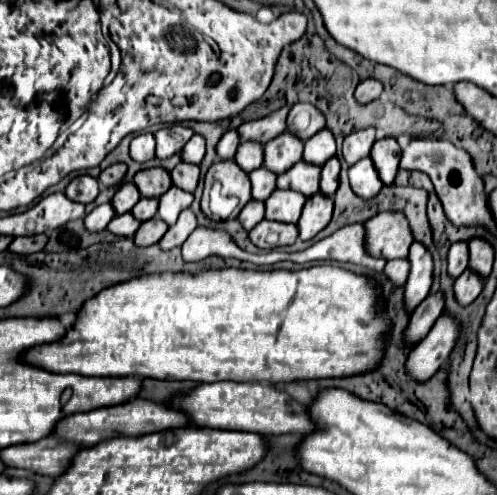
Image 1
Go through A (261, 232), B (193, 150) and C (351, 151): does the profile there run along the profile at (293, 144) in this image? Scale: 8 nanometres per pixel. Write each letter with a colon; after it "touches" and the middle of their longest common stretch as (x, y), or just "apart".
A: apart
B: apart
C: apart

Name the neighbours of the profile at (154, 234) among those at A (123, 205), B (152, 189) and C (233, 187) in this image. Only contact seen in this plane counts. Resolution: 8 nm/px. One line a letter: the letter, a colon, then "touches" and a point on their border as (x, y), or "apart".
A: apart
B: apart
C: apart

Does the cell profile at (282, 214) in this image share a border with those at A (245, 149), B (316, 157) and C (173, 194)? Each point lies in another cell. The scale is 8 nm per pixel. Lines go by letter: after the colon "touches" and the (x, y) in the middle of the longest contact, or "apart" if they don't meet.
A: apart
B: apart
C: apart

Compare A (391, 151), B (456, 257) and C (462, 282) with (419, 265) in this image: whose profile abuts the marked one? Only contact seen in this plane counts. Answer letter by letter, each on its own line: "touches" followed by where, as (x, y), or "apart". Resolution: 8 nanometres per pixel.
A: apart
B: apart
C: apart

